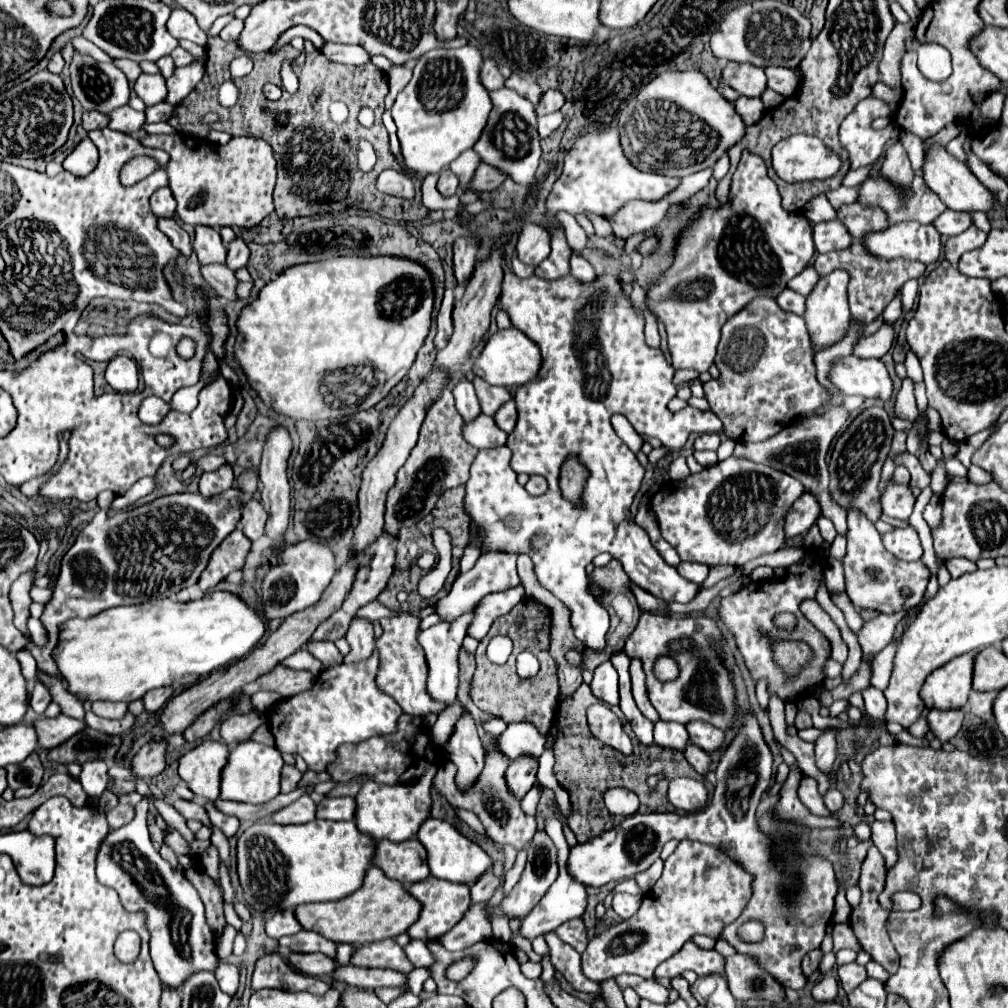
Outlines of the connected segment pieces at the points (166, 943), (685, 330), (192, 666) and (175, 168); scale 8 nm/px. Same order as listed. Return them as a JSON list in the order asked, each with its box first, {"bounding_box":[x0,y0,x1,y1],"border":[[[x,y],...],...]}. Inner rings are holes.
[{"bounding_box":[96,796,220,990],"border":[[[144,796],[136,804],[134,820],[120,830],[112,830],[106,836],[98,852],[96,876],[100,884],[118,892],[120,902],[128,912],[146,912],[150,930],[150,956],[154,968],[162,984],[178,990],[180,984],[192,976],[192,972],[216,972],[216,964],[220,964],[220,960],[216,956],[214,936],[206,924],[204,904],[196,888],[184,878],[182,870],[172,870],[150,842],[146,828],[148,806],[150,798]]]},{"bounding_box":[648,152,814,372],"border":[[[744,152],[734,176],[732,176],[732,188],[730,188],[730,198],[724,206],[718,206],[714,210],[704,210],[700,214],[700,220],[690,226],[688,230],[682,232],[680,236],[680,244],[676,248],[676,260],[674,260],[674,266],[654,284],[654,288],[648,292],[648,306],[652,310],[654,316],[660,316],[664,326],[666,326],[666,332],[668,332],[668,348],[670,348],[670,354],[672,354],[672,362],[676,368],[690,368],[690,370],[696,370],[696,372],[708,372],[708,368],[712,366],[714,362],[714,354],[716,354],[716,346],[718,346],[718,340],[720,340],[720,328],[724,326],[724,322],[728,320],[728,316],[734,316],[736,312],[740,312],[748,302],[752,302],[756,296],[772,296],[776,298],[788,284],[790,278],[794,278],[796,274],[800,274],[810,258],[814,256],[814,242],[812,242],[812,228],[808,224],[808,220],[802,216],[802,214],[790,214],[786,212],[782,206],[780,206],[780,194],[778,194],[778,188],[774,184],[774,180],[768,176],[768,170],[766,170],[766,164],[764,160],[760,160],[760,156],[752,156],[750,152]]]},{"bounding_box":[54,592,266,702],"border":[[[206,592],[200,600],[174,602],[174,600],[156,600],[138,606],[116,606],[108,608],[88,620],[70,618],[60,624],[58,644],[54,648],[54,660],[60,670],[60,676],[66,682],[66,690],[76,696],[80,702],[134,702],[140,700],[148,690],[162,686],[194,684],[216,668],[222,668],[234,660],[244,658],[256,642],[262,638],[266,624],[262,616],[248,608],[242,598],[230,592]]]},{"bounding_box":[140,134,276,228],"border":[[[148,134],[140,138],[140,142],[170,154],[166,170],[170,190],[174,190],[178,202],[176,214],[184,224],[252,228],[274,210],[272,190],[276,182],[276,160],[266,140],[256,140],[252,136],[232,138],[226,146],[220,146],[186,134]]]}]

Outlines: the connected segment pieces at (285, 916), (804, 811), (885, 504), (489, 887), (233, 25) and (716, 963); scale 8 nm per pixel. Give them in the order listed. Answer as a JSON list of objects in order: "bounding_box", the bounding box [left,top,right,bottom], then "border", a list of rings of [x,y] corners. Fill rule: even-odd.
[{"bounding_box":[266,910,302,938],"border":[[[292,910],[288,912],[276,912],[270,920],[266,920],[266,934],[270,938],[282,938],[282,936],[290,936],[290,934],[296,934],[300,932],[302,926],[298,924],[296,916]]]},{"bounding_box":[776,764,841,829],"border":[[[794,764],[790,768],[790,774],[780,790],[780,800],[776,804],[776,812],[780,818],[784,820],[792,820],[798,824],[806,824],[810,828],[831,828],[838,829],[841,827],[841,822],[835,817],[822,817],[810,814],[810,810],[798,800],[798,784],[802,778],[802,770],[798,768],[798,764]]]},{"bounding_box":[882,480,916,520],"border":[[[894,480],[886,482],[886,490],[882,492],[882,512],[892,516],[892,518],[900,518],[900,520],[908,520],[908,516],[912,514],[916,498],[912,496],[912,490],[904,484],[898,484]]]},{"bounding_box":[470,872,500,902],"border":[[[486,872],[484,876],[480,876],[480,880],[476,880],[472,886],[470,886],[470,892],[472,892],[472,902],[488,902],[494,894],[494,890],[498,888],[500,880],[492,874],[492,872]]]},{"bounding_box":[219,19,244,40],"border":[[[234,19],[231,21],[228,25],[226,25],[221,32],[219,33],[219,36],[223,40],[229,40],[234,37],[234,40],[239,37],[241,31],[244,27],[244,20],[241,19]]]},{"bounding_box":[656,942,724,978],"border":[[[688,942],[656,968],[656,978],[676,978],[684,970],[694,970],[698,976],[702,976],[702,972],[706,972],[706,976],[714,972],[724,974],[724,958],[716,950],[702,950],[694,942]]]}]

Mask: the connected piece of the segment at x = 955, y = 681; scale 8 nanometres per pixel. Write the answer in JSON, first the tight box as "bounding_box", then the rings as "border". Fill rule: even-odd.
{"bounding_box":[920,652,974,710],"border":[[[968,652],[940,666],[928,676],[920,690],[928,710],[956,710],[966,706],[968,692],[972,688],[972,660],[974,654]]]}

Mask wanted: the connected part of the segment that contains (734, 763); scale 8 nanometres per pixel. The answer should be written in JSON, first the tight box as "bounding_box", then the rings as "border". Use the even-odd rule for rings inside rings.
{"bounding_box":[566,714,836,990],"border":[[[750,714],[742,718],[738,738],[734,738],[734,742],[722,752],[720,764],[716,768],[718,784],[714,788],[712,800],[704,810],[690,814],[634,814],[630,818],[624,818],[616,828],[604,832],[604,836],[600,834],[584,844],[576,844],[574,848],[570,848],[570,856],[566,862],[568,874],[584,886],[602,886],[610,880],[622,880],[652,866],[652,862],[660,856],[662,846],[672,838],[714,844],[734,856],[754,876],[754,894],[750,898],[750,904],[740,914],[740,920],[728,924],[720,936],[726,938],[736,948],[736,952],[754,956],[760,966],[766,968],[784,988],[800,990],[808,982],[800,962],[810,950],[820,946],[826,934],[826,926],[832,920],[836,876],[828,858],[804,856],[798,852],[794,854],[794,840],[790,836],[784,836],[778,841],[772,834],[764,834],[758,830],[756,808],[762,800],[762,794],[770,786],[770,776],[772,754],[760,734],[756,718]],[[782,856],[800,856],[794,874],[798,880],[798,888],[792,894],[786,890],[786,880],[790,874],[776,862],[776,858]],[[748,920],[760,920],[760,924],[764,924],[764,940],[760,940],[760,944],[748,944],[740,940],[738,928]]]}

